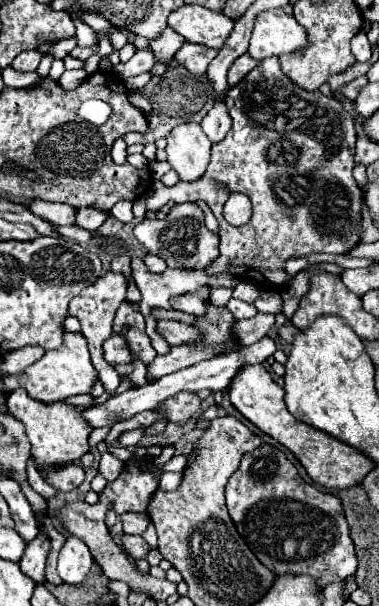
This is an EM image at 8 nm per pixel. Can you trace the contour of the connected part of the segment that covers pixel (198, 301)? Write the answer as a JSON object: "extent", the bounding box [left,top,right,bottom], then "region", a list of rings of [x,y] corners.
{"extent":[170,287,210,315],"region":[[[200,287],[192,293],[186,295],[178,295],[170,299],[172,309],[176,311],[184,311],[184,313],[192,315],[204,315],[206,313],[206,303],[210,297],[210,287]]]}

